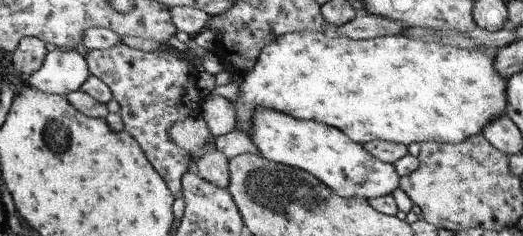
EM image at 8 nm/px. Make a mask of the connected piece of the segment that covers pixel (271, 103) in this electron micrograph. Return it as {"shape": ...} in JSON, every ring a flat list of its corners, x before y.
{"shape":[[290,31,280,34,272,43,268,43,260,55,256,64,244,78,244,83,240,85,238,99,230,101,236,111,236,131,246,134,252,141,252,113,256,113,260,107,272,109,284,115,290,115,300,121,314,121,325,125,336,127,344,131,352,141,364,146,367,142,375,140,385,140,388,142,409,146,411,143,422,144,425,142,435,143,462,143,464,139,469,139,472,135,483,133,484,127,492,122,492,119,505,114,506,108,506,85,504,77,498,75,498,71,492,67,496,57,495,49,462,49,453,46,446,46,442,43,422,43,420,39,408,39,402,36,381,36,368,40,354,40,342,35,335,35,332,32,318,33,318,31]]}

